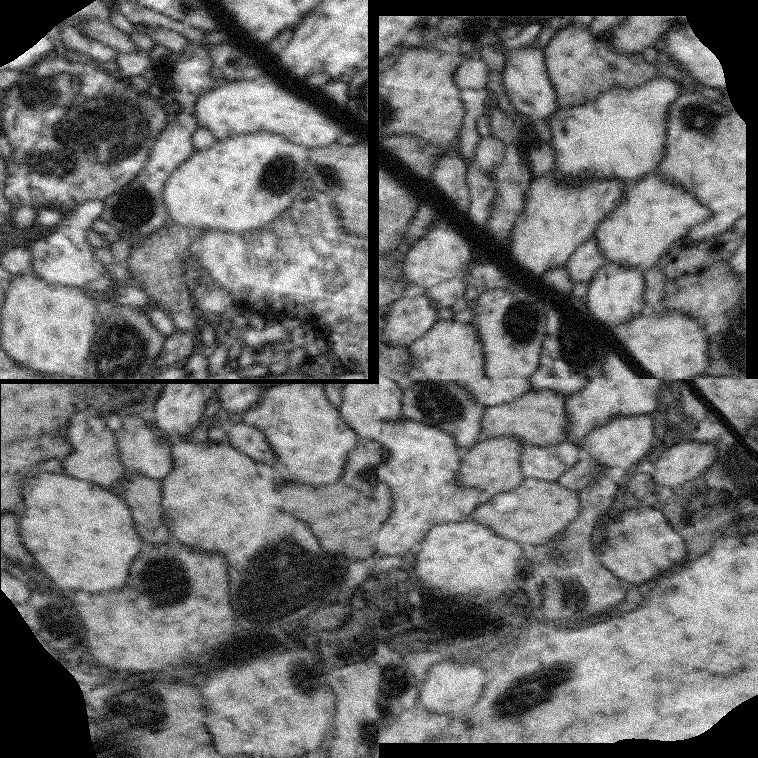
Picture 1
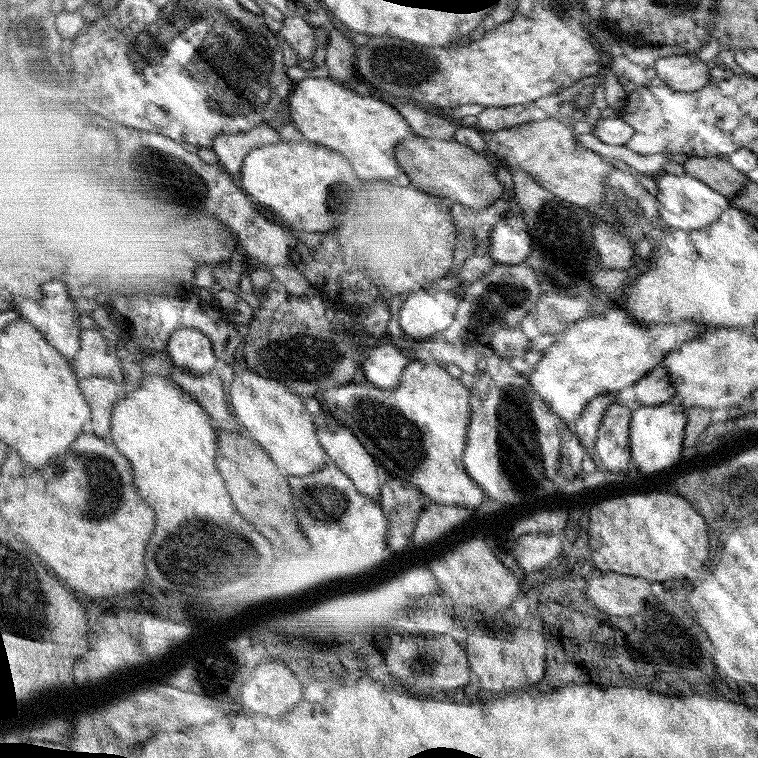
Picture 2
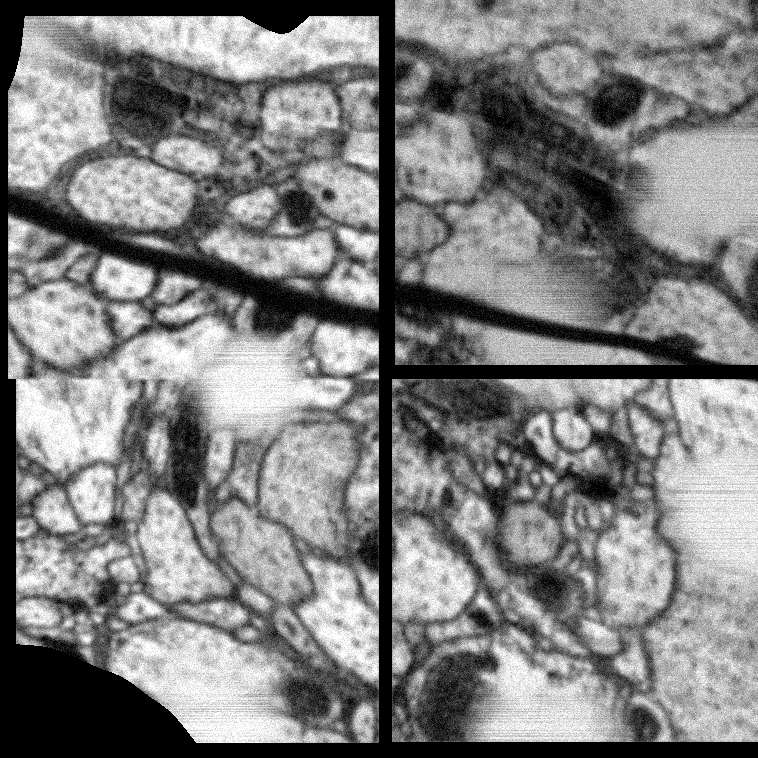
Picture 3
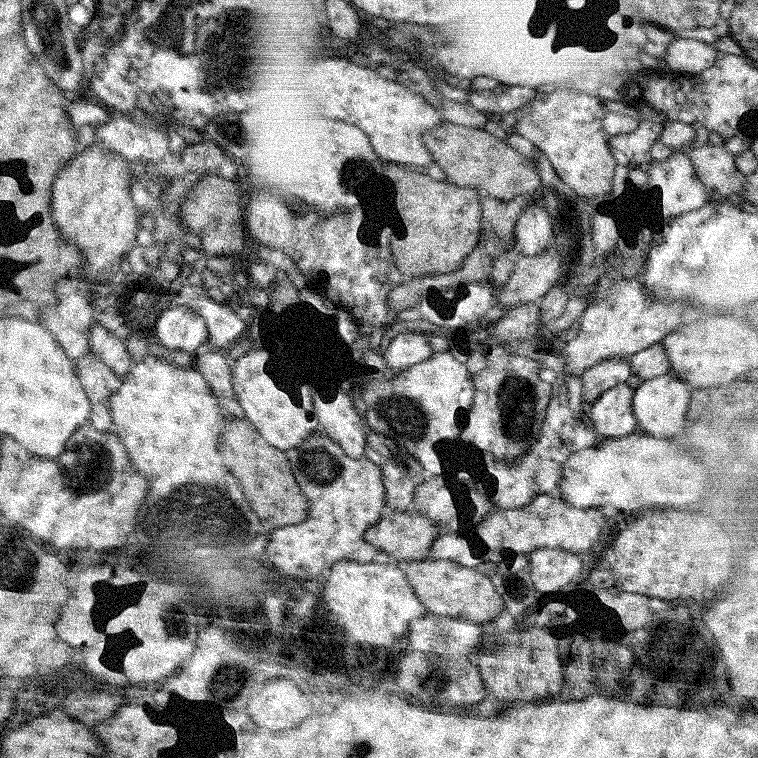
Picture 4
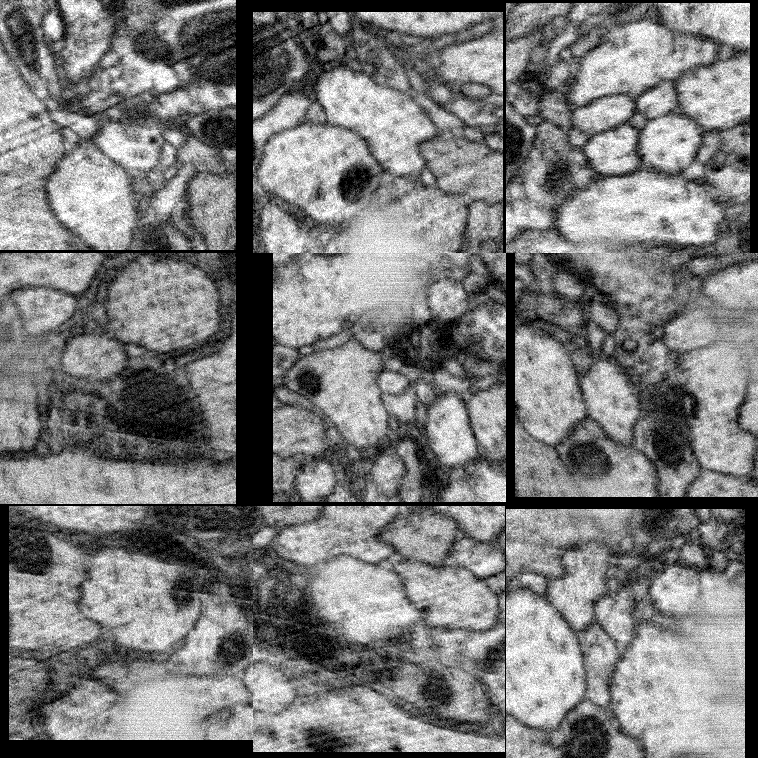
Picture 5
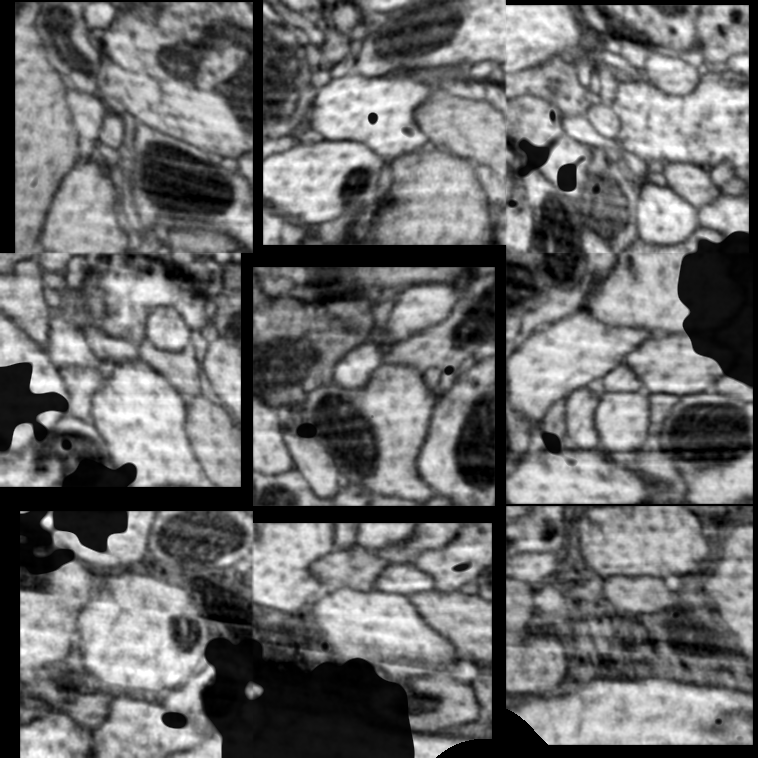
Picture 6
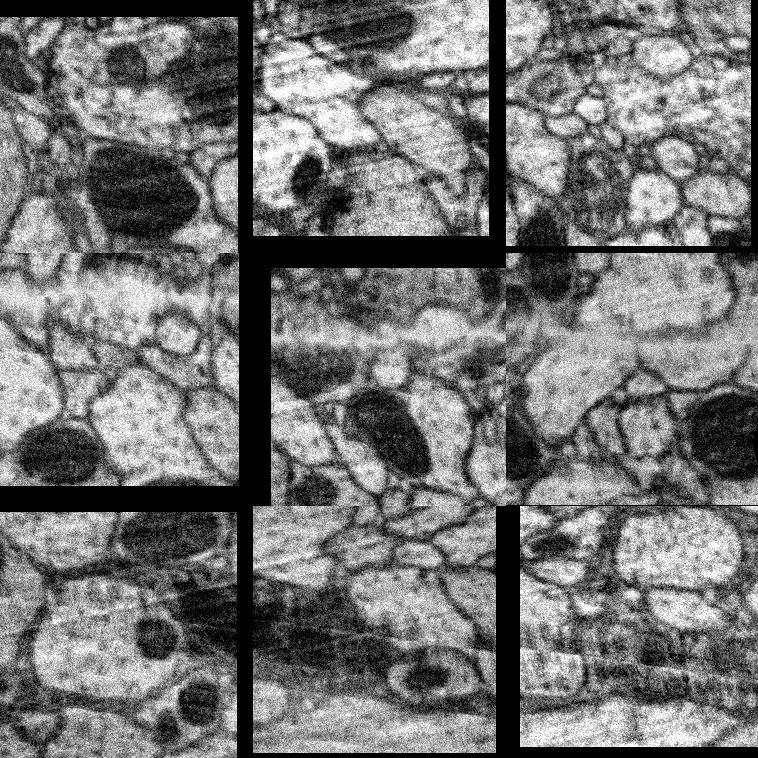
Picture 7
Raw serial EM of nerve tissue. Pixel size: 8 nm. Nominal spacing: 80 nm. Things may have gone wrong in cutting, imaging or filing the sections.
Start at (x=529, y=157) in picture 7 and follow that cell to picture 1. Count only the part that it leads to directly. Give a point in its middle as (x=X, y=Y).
(x=417, y=93)

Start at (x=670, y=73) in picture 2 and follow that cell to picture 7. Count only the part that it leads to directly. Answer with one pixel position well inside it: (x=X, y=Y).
(x=663, y=56)

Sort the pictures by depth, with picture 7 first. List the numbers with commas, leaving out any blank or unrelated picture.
7, 6, 2, 3, 4, 5, 1

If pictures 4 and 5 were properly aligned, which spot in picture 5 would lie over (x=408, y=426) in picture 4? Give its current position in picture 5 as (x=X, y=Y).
(x=677, y=417)

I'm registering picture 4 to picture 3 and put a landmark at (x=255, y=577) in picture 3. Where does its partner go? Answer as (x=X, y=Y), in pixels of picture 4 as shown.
(x=472, y=136)

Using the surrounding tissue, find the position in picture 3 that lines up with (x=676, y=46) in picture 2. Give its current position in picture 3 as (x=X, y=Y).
(x=37, y=635)

